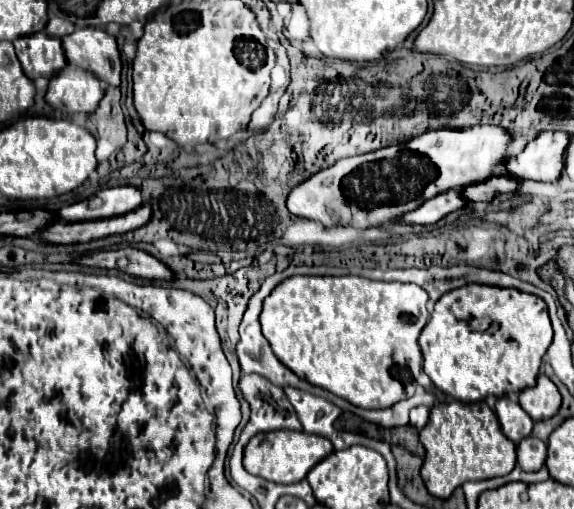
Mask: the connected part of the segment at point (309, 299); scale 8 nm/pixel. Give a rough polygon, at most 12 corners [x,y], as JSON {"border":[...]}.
{"border":[[292,276],[260,324],[296,376],[354,406],[406,400],[428,294]]}

